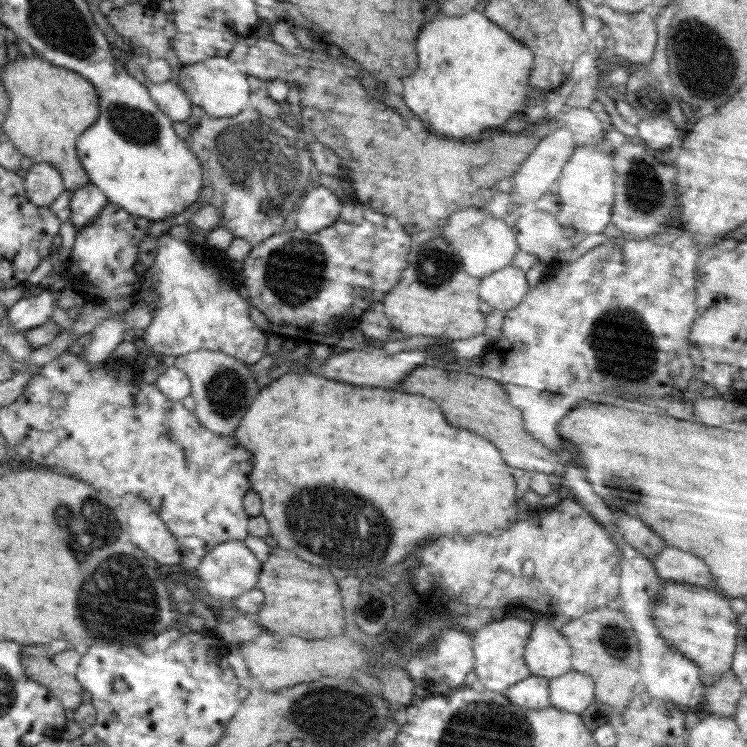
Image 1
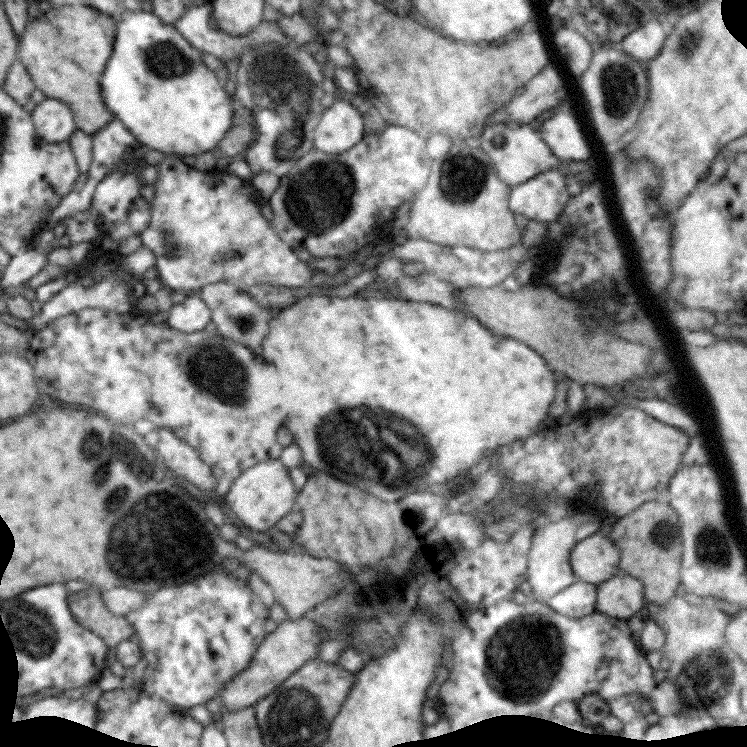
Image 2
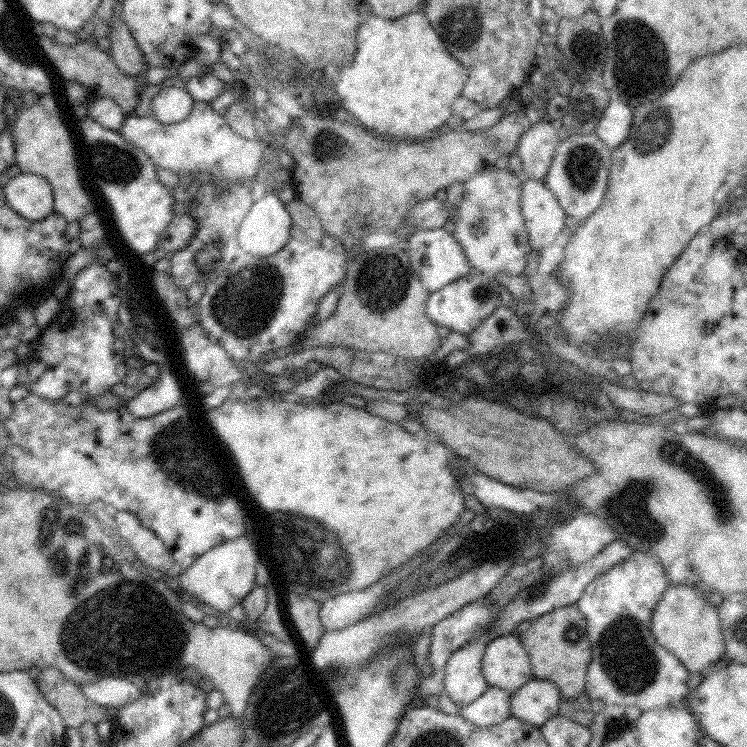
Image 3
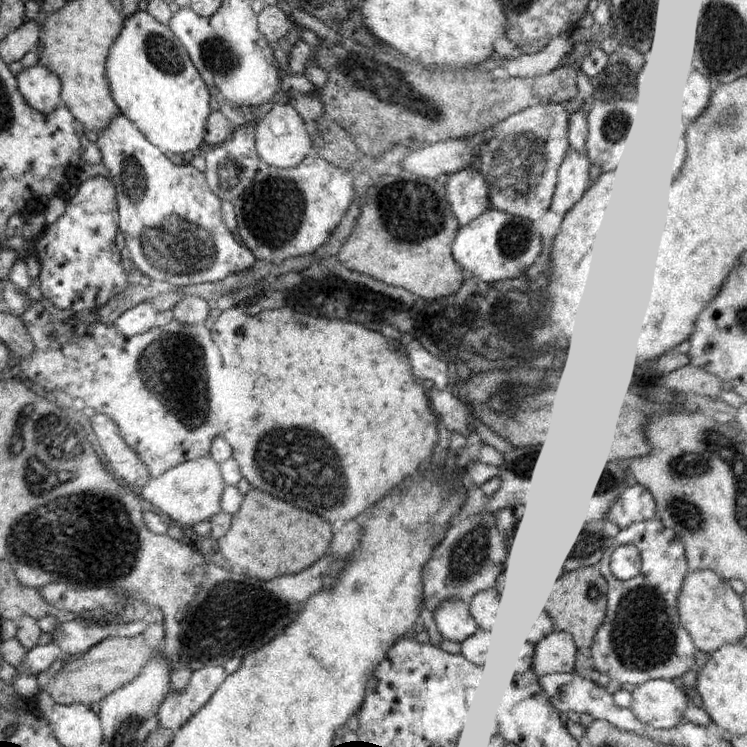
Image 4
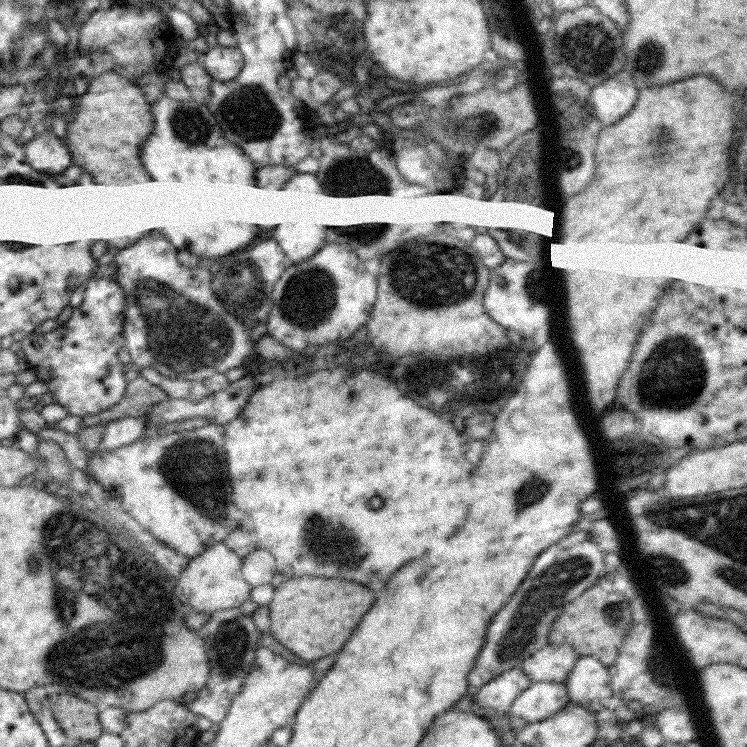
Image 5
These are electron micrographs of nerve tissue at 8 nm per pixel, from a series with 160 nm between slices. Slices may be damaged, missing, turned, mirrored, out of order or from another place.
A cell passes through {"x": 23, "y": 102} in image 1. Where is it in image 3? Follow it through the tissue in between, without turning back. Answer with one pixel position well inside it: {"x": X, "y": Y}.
{"x": 54, "y": 137}

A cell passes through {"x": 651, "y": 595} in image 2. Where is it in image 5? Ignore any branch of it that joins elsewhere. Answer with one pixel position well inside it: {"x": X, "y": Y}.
{"x": 595, "y": 620}

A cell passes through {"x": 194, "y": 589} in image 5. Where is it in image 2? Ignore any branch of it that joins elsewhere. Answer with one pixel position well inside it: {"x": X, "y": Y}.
{"x": 262, "y": 495}

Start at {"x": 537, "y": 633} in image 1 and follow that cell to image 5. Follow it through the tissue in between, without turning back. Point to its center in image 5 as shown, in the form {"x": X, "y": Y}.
{"x": 552, "y": 663}

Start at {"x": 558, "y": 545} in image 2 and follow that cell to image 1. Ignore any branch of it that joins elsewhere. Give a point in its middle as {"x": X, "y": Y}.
{"x": 499, "y": 649}

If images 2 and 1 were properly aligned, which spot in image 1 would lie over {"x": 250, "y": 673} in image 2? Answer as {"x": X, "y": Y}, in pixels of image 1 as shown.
{"x": 203, "y": 746}

